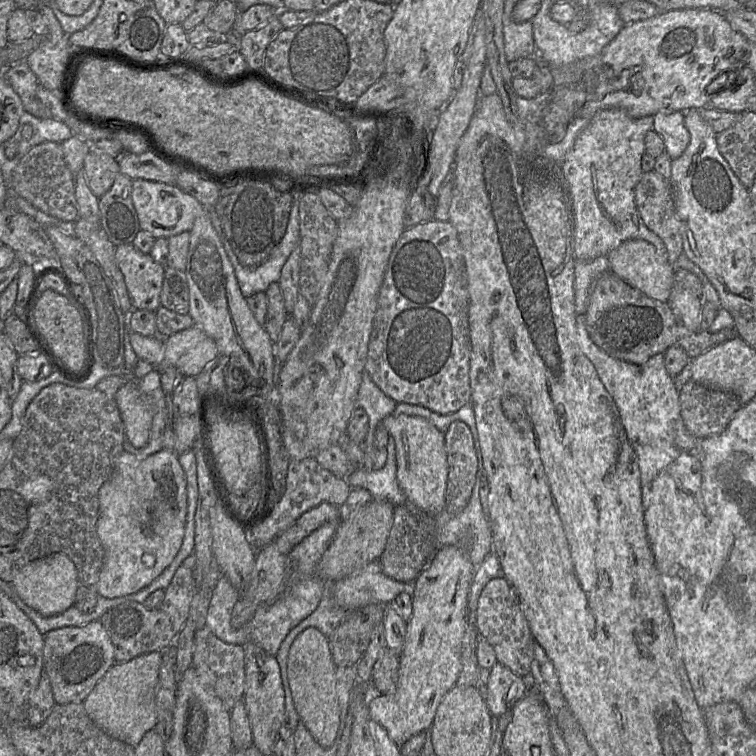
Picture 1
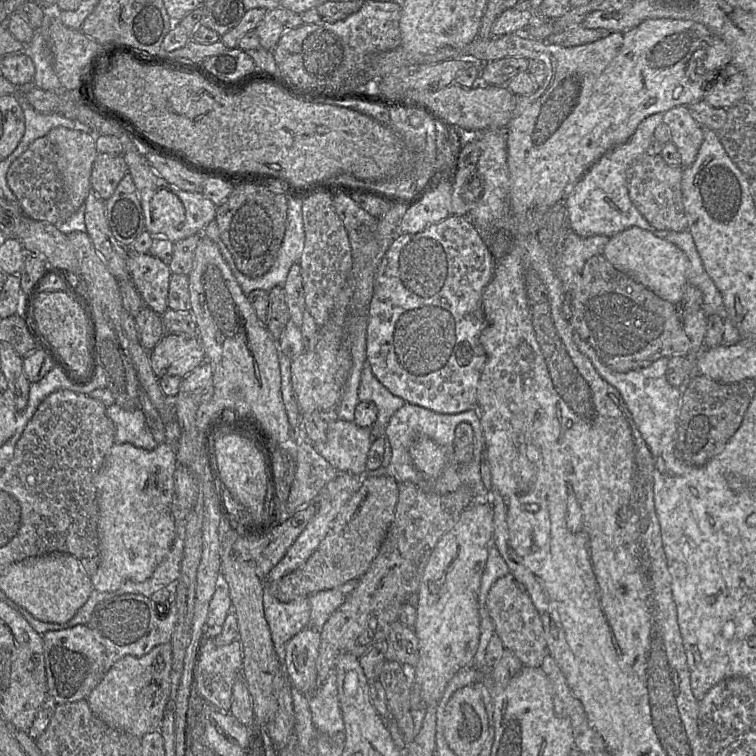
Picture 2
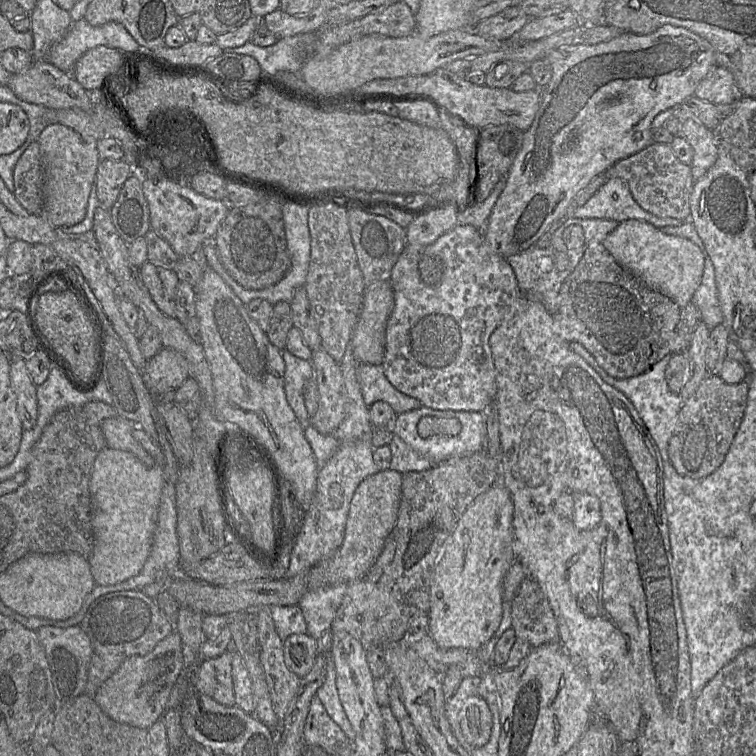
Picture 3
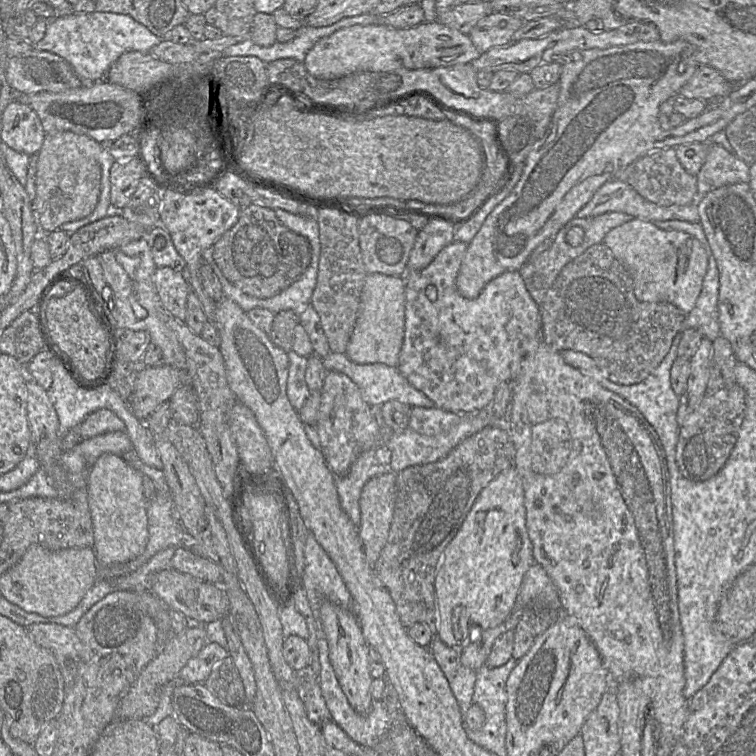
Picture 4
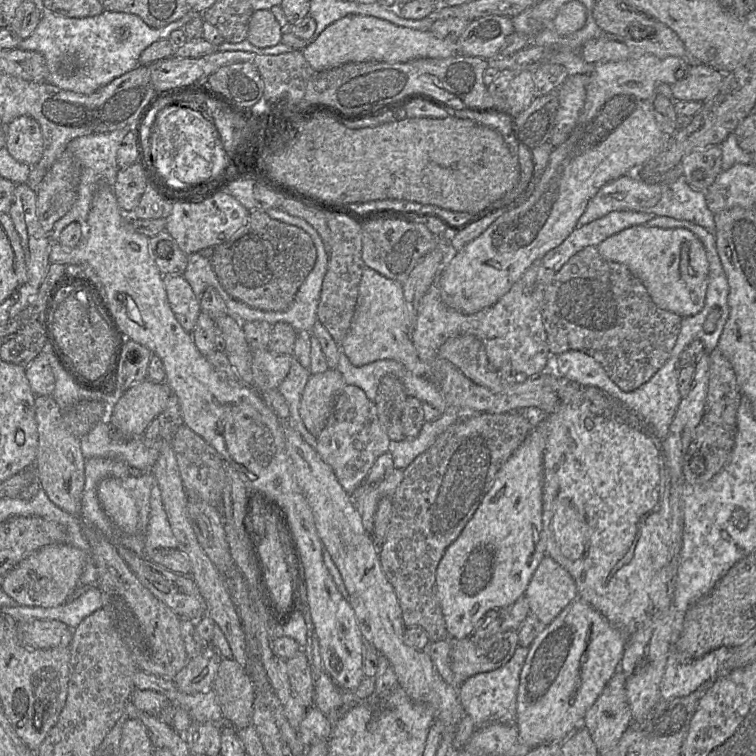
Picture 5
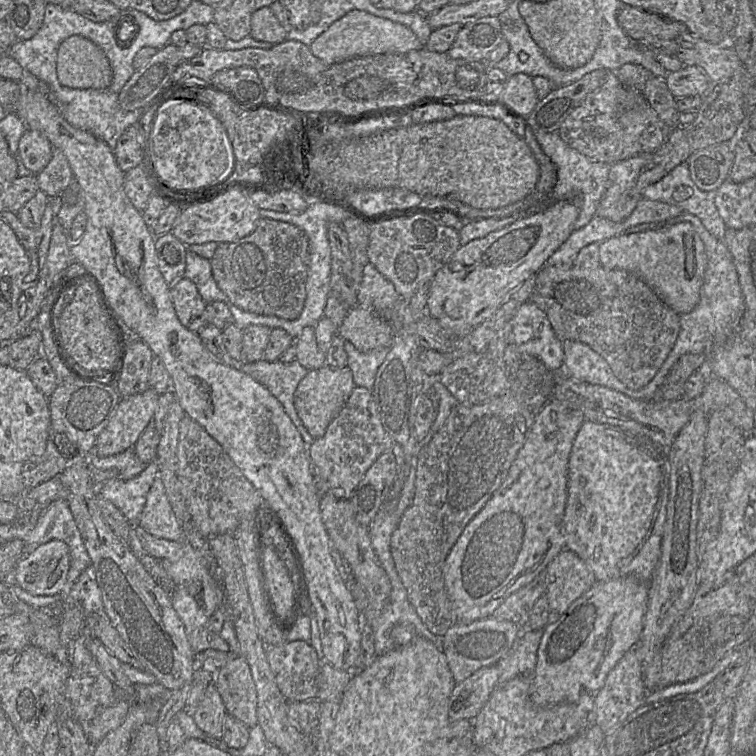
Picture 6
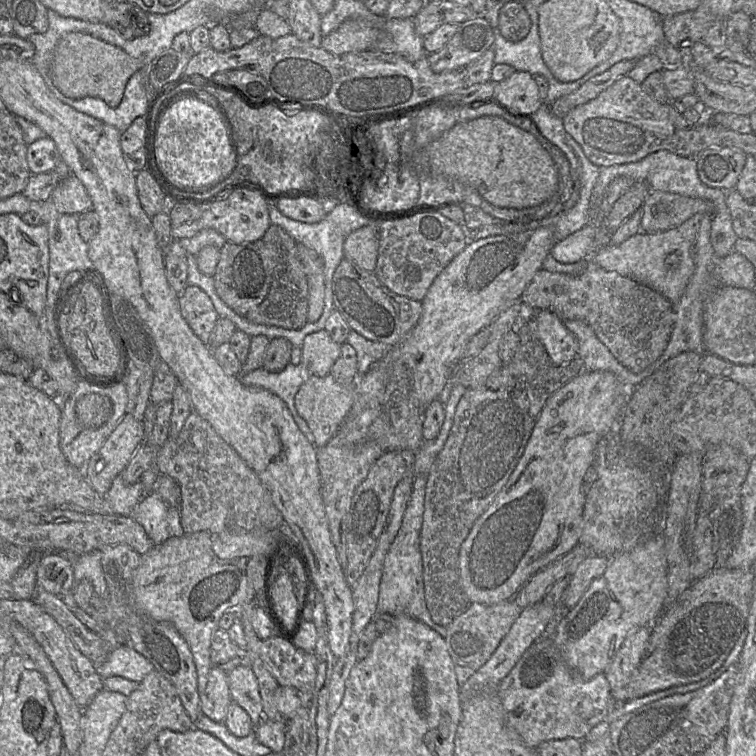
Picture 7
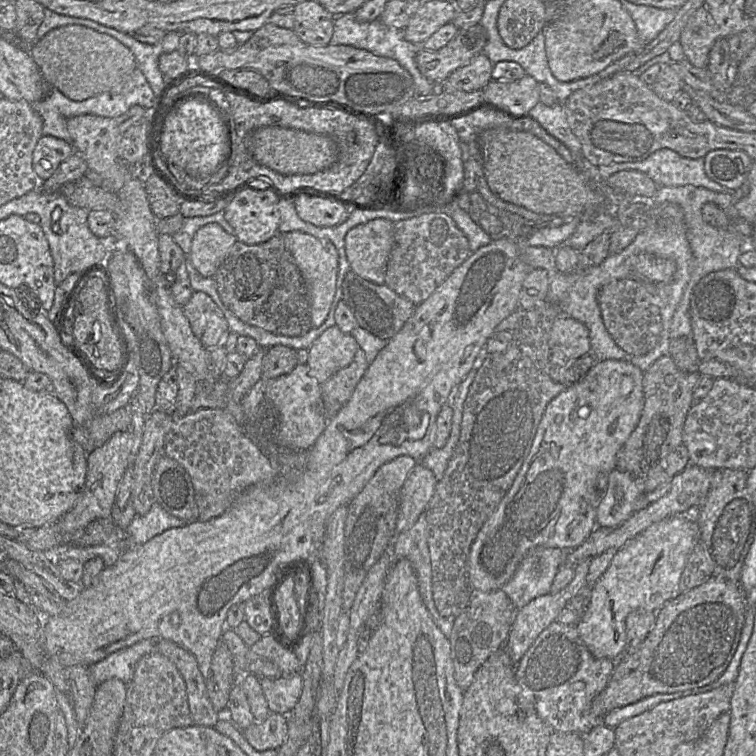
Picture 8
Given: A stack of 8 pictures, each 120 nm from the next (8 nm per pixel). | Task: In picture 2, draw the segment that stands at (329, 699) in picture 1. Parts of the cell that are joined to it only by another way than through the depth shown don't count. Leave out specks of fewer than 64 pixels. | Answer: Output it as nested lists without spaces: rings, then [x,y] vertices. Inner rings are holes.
[[[307,627],[285,644],[287,676],[297,691],[310,695],[317,688],[316,660],[320,647],[320,632]]]

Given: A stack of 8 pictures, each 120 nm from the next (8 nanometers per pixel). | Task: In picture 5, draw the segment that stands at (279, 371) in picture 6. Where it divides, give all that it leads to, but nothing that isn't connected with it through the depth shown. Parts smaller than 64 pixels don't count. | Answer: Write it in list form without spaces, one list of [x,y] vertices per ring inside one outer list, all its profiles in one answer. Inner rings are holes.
[[[292,357],[289,372],[277,389],[288,404],[289,417],[287,424],[297,431],[307,444],[315,449],[317,438],[307,430],[299,415],[301,396],[309,377],[309,370],[301,366],[295,357]]]

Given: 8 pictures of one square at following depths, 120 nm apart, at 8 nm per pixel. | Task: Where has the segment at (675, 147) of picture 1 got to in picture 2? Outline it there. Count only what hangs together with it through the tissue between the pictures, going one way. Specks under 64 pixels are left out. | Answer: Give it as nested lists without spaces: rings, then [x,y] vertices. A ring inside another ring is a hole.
[[[677,106],[663,113],[662,123],[671,131],[671,142],[680,155],[680,167],[688,168],[695,161],[704,139],[703,128],[693,119],[688,106]]]

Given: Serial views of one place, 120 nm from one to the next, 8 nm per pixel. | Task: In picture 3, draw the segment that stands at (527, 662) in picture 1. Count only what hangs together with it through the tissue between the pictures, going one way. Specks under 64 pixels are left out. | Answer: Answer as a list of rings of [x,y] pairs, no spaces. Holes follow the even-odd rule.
[[[526,577],[511,603],[511,628],[516,639],[522,639],[532,648],[558,643],[557,621],[547,597],[538,583]]]

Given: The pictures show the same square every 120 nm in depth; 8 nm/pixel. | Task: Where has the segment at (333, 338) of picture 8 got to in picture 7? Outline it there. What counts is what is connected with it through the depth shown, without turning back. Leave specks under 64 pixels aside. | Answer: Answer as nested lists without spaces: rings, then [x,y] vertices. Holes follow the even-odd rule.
[[[326,330],[307,335],[301,349],[301,363],[311,375],[324,378],[339,358],[341,345],[335,343]]]

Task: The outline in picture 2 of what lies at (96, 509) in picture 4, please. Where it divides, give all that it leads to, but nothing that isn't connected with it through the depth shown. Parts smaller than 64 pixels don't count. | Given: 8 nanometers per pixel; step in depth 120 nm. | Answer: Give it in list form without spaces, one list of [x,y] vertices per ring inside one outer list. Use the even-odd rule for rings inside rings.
[[[164,442],[147,451],[132,444],[114,444],[94,478],[97,493],[99,563],[90,577],[94,590],[115,592],[125,582],[143,582],[169,552],[175,524],[172,503],[174,473],[178,467],[176,446]]]

